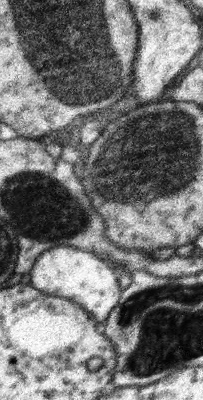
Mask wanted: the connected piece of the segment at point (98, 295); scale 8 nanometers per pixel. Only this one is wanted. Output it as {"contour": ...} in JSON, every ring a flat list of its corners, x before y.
{"contour":[[59,246,43,252,29,273,30,284,35,288,49,295,75,301,100,324,109,318,121,294,115,270,97,254,73,246]]}

